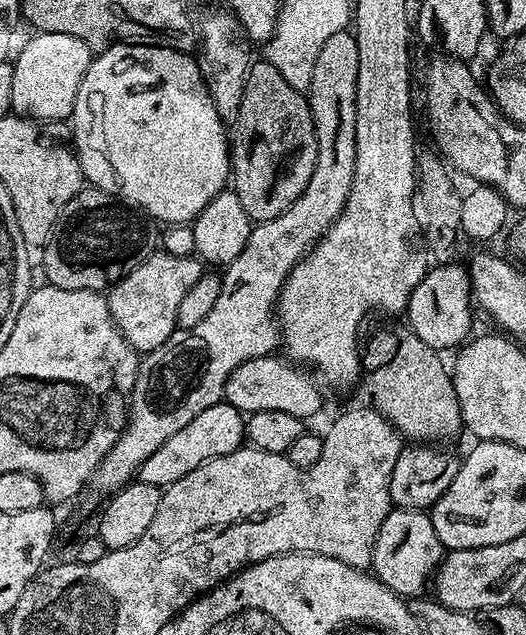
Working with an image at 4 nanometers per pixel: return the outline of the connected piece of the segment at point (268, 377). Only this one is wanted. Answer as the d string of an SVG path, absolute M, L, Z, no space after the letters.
M279 354L249 358L225 382L223 400L244 414L257 410L285 410L285 414L293 414L300 418L315 416L323 404L323 392L315 385L306 367L300 366Z

